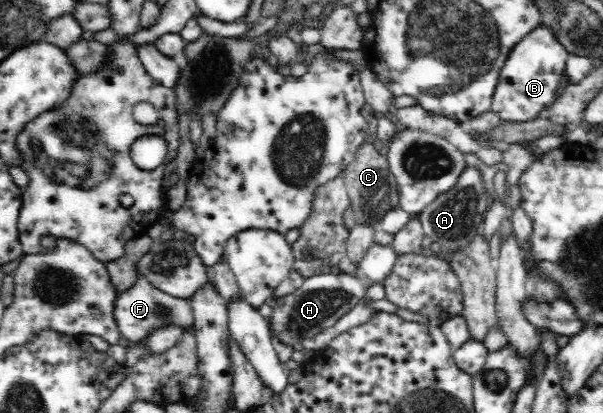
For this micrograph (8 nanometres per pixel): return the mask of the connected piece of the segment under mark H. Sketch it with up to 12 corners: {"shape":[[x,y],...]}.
{"shape":[[320,272],[265,301],[271,331],[302,339],[333,327],[372,283]]}

